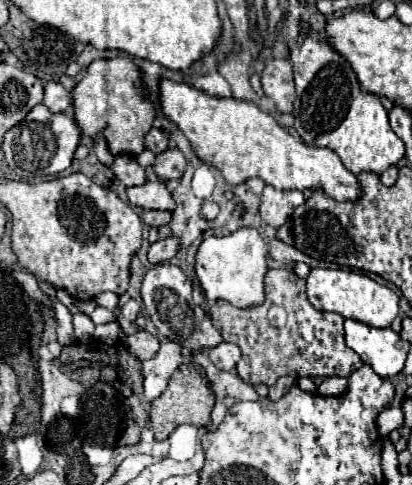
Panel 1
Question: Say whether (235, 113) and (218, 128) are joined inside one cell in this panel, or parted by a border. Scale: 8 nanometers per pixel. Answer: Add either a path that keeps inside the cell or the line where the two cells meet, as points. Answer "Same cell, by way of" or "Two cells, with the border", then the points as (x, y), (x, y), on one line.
Same cell, by way of (223, 116)

